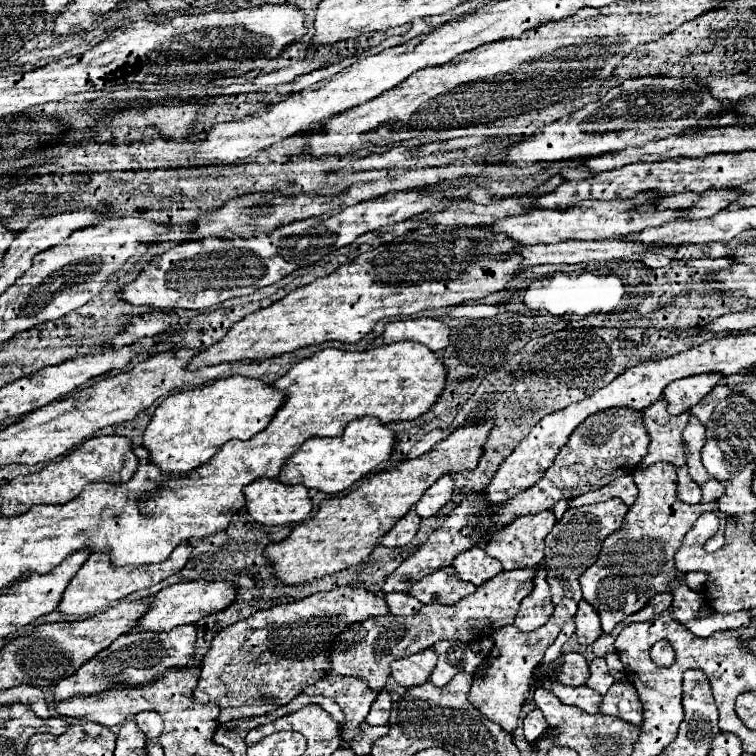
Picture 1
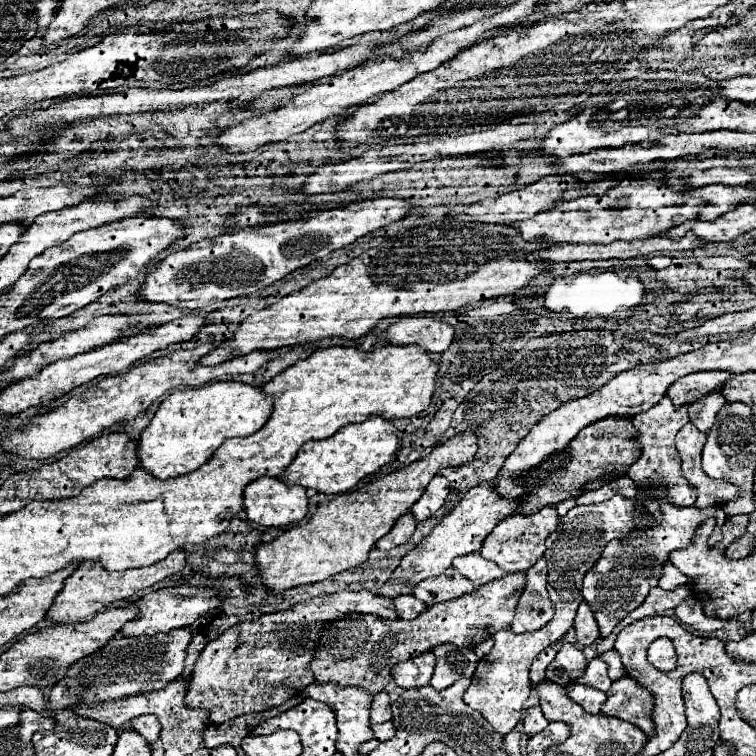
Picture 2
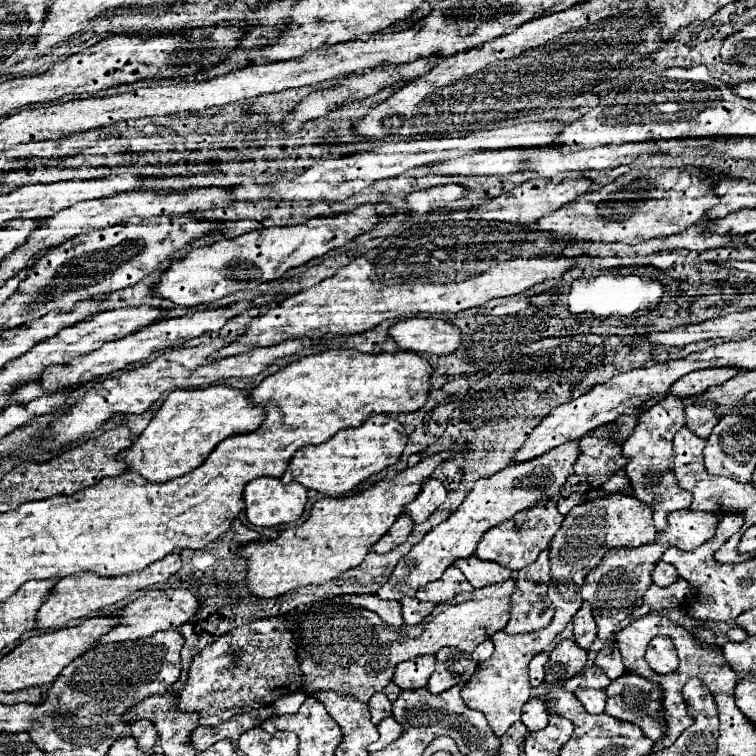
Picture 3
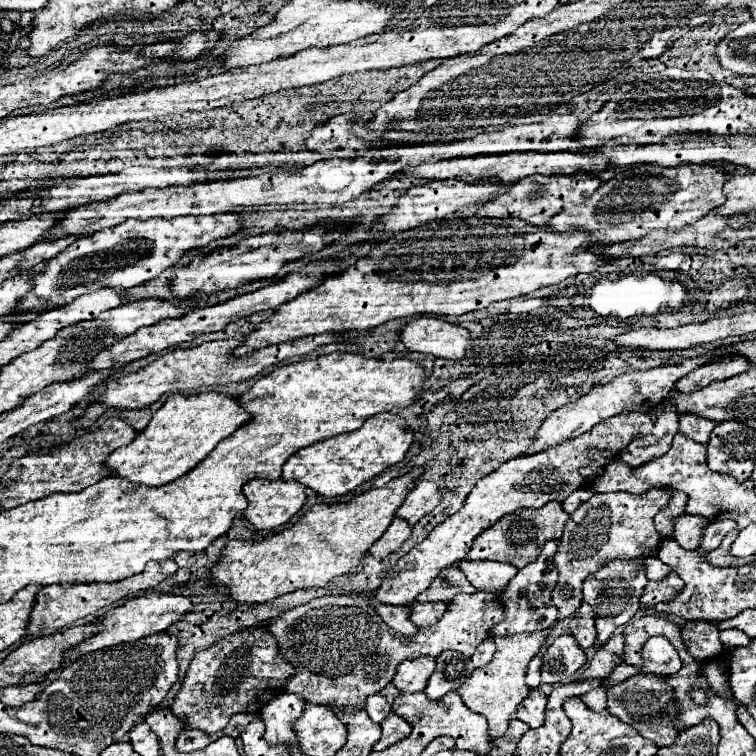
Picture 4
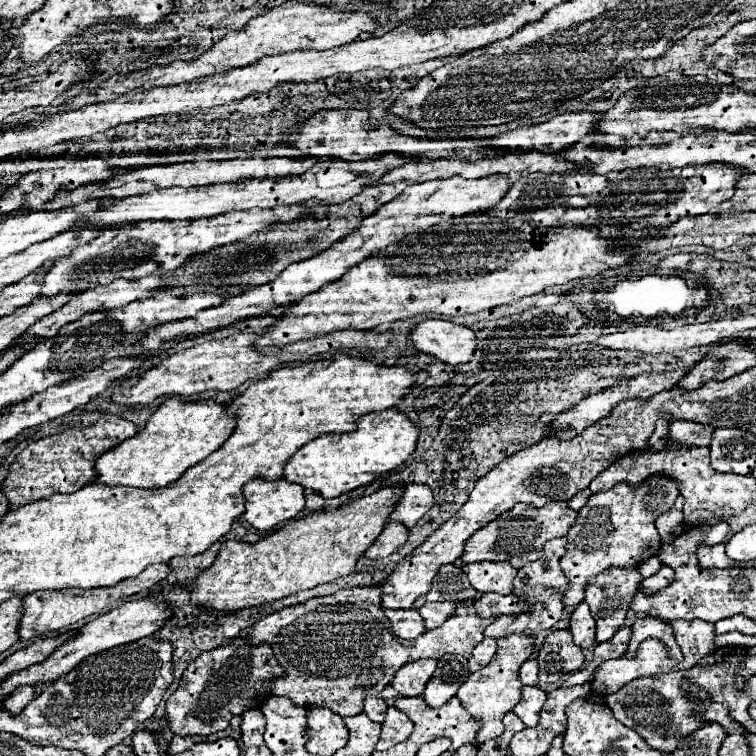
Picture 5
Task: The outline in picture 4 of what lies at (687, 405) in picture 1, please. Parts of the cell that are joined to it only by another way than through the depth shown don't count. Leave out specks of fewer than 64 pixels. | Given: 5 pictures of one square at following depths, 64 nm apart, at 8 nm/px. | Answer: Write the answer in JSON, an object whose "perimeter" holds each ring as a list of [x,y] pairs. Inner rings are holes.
{"perimeter":[[[728,356],[722,360],[714,360],[710,364],[704,364],[696,370],[692,370],[690,374],[686,374],[684,378],[680,378],[674,386],[674,390],[680,390],[684,394],[696,392],[704,386],[708,386],[710,382],[720,382],[720,380],[728,380],[736,374],[742,374],[750,368],[750,362],[744,356]]]}

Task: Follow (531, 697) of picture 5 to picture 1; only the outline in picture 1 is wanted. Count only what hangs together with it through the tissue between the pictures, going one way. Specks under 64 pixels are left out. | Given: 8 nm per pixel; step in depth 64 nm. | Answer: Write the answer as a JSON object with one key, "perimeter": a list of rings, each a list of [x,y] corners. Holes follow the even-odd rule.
{"perimeter":[[[534,708],[526,718],[524,718],[524,738],[528,742],[536,742],[546,730],[546,720],[538,708]]]}

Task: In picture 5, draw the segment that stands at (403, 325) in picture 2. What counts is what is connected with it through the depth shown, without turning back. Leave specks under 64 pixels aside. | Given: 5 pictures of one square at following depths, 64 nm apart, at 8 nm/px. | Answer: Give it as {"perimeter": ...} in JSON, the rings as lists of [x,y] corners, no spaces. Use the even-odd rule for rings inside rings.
{"perimeter":[[[424,320],[416,324],[408,336],[416,350],[432,354],[438,360],[458,366],[472,358],[476,350],[476,336],[470,328],[446,322],[446,320]]]}

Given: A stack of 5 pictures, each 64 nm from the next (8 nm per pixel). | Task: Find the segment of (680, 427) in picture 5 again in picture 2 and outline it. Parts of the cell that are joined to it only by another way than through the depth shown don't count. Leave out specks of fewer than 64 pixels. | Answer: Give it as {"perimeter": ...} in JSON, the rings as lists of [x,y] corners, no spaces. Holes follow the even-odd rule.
{"perimeter":[[[720,390],[710,392],[708,396],[704,396],[698,402],[694,402],[694,404],[688,406],[690,422],[696,424],[702,432],[708,432],[712,428],[712,424],[716,422],[716,412],[724,404],[726,404],[726,400],[724,400],[724,394]]]}

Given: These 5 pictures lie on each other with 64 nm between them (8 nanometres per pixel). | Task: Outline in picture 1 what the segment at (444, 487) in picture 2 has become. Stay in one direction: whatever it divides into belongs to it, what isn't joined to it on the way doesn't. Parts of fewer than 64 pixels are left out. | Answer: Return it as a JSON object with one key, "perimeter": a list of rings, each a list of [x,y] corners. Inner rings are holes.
{"perimeter":[[[442,476],[436,484],[432,484],[426,494],[418,500],[416,504],[416,512],[422,516],[422,518],[430,518],[434,514],[438,514],[438,510],[442,506],[446,506],[450,502],[454,494],[454,480],[450,476]]]}

